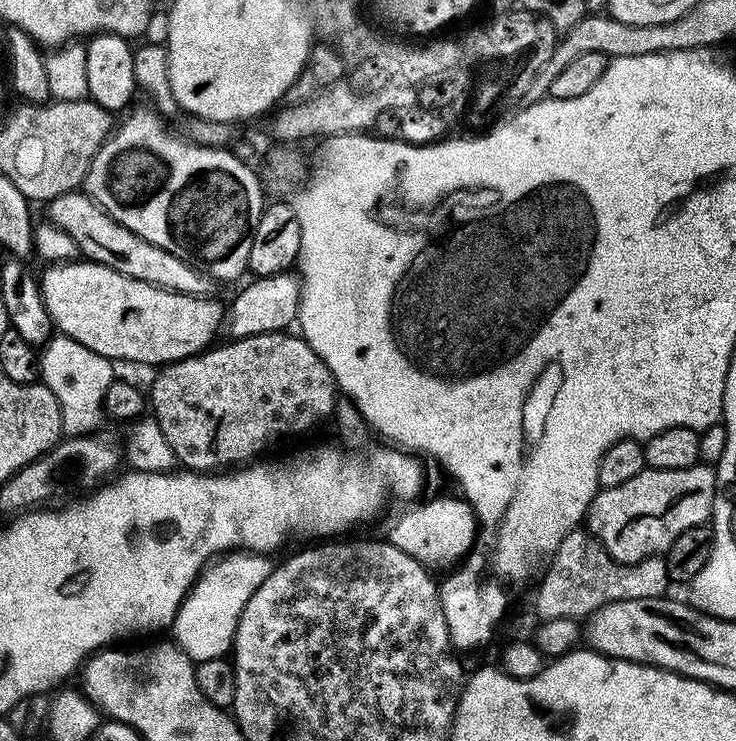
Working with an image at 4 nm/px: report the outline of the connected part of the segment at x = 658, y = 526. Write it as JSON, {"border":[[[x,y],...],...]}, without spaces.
{"border":[[[697,462],[682,470],[645,467],[630,482],[600,488],[586,517],[587,531],[600,545],[623,564],[641,564],[646,558],[660,556],[680,534],[692,527],[707,525],[712,518],[716,497],[716,469]]]}

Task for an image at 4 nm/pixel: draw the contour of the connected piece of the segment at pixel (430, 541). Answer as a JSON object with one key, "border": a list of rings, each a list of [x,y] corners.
{"border":[[[459,495],[456,496],[436,496],[433,500],[421,499],[405,507],[408,509],[393,522],[392,529],[386,533],[388,543],[398,546],[398,550],[410,554],[419,564],[425,566],[434,564],[448,570],[459,565],[468,555],[472,543],[476,541],[478,525],[476,512],[468,505],[468,501]]]}

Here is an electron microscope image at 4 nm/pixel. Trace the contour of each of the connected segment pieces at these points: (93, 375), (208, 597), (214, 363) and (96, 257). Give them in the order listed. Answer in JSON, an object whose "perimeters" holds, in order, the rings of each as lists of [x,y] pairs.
{"perimeters":[[[[63,334],[53,335],[48,343],[43,345],[38,359],[39,379],[60,403],[64,432],[68,436],[86,436],[97,431],[103,425],[100,423],[105,423],[106,420],[103,406],[106,390],[114,379],[113,361]]],[[[237,550],[221,555],[200,573],[188,597],[180,603],[174,625],[175,643],[192,661],[227,657],[233,651],[238,622],[242,610],[246,610],[246,602],[250,602],[250,594],[254,594],[254,590],[258,590],[272,573],[274,564],[268,560],[271,559],[259,552]]],[[[285,330],[241,340],[229,339],[221,348],[209,347],[195,356],[165,364],[157,371],[160,373],[152,380],[150,412],[185,469],[215,473],[247,465],[267,453],[264,451],[283,436],[300,436],[335,413],[338,399],[335,378],[303,336],[292,334]]],[[[75,190],[64,193],[60,197],[55,197],[47,202],[46,209],[48,209],[47,219],[51,223],[57,224],[62,230],[66,230],[66,234],[70,234],[70,238],[74,238],[74,242],[78,242],[81,257],[92,260],[96,264],[110,266],[114,270],[118,270],[118,274],[126,274],[130,278],[138,278],[142,282],[165,288],[171,292],[203,296],[209,291],[209,277],[201,272],[196,265],[188,264],[182,258],[170,254],[170,250],[162,250],[162,246],[154,246],[154,242],[146,242],[138,234],[126,230],[126,226],[122,226],[113,216],[106,214],[106,210],[102,210],[92,201],[92,197],[83,191]]]]}

